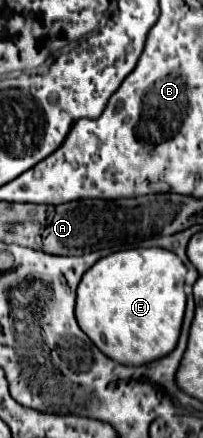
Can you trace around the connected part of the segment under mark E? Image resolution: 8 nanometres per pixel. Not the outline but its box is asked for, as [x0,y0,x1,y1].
[75,248,187,366]

